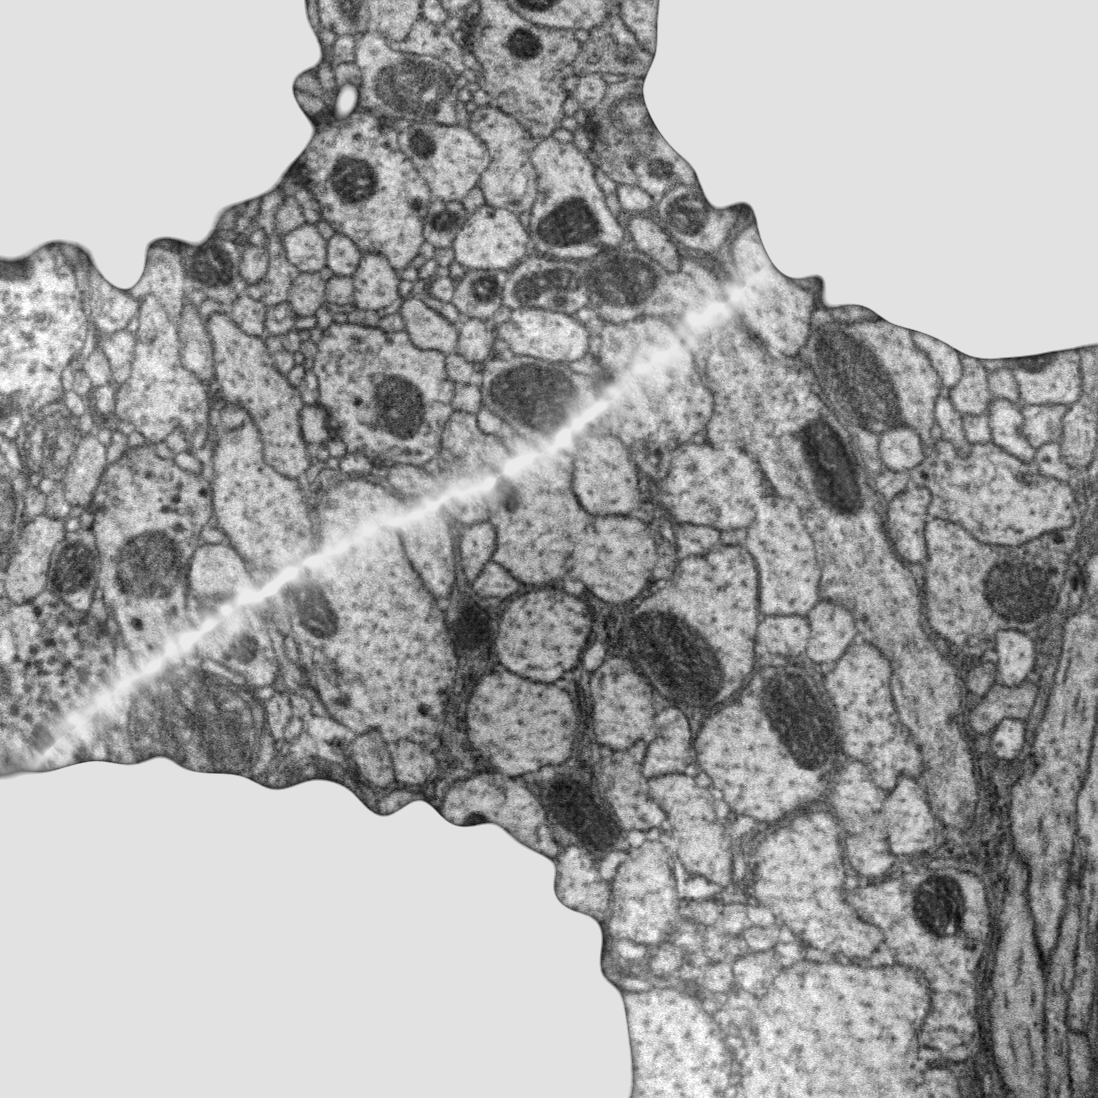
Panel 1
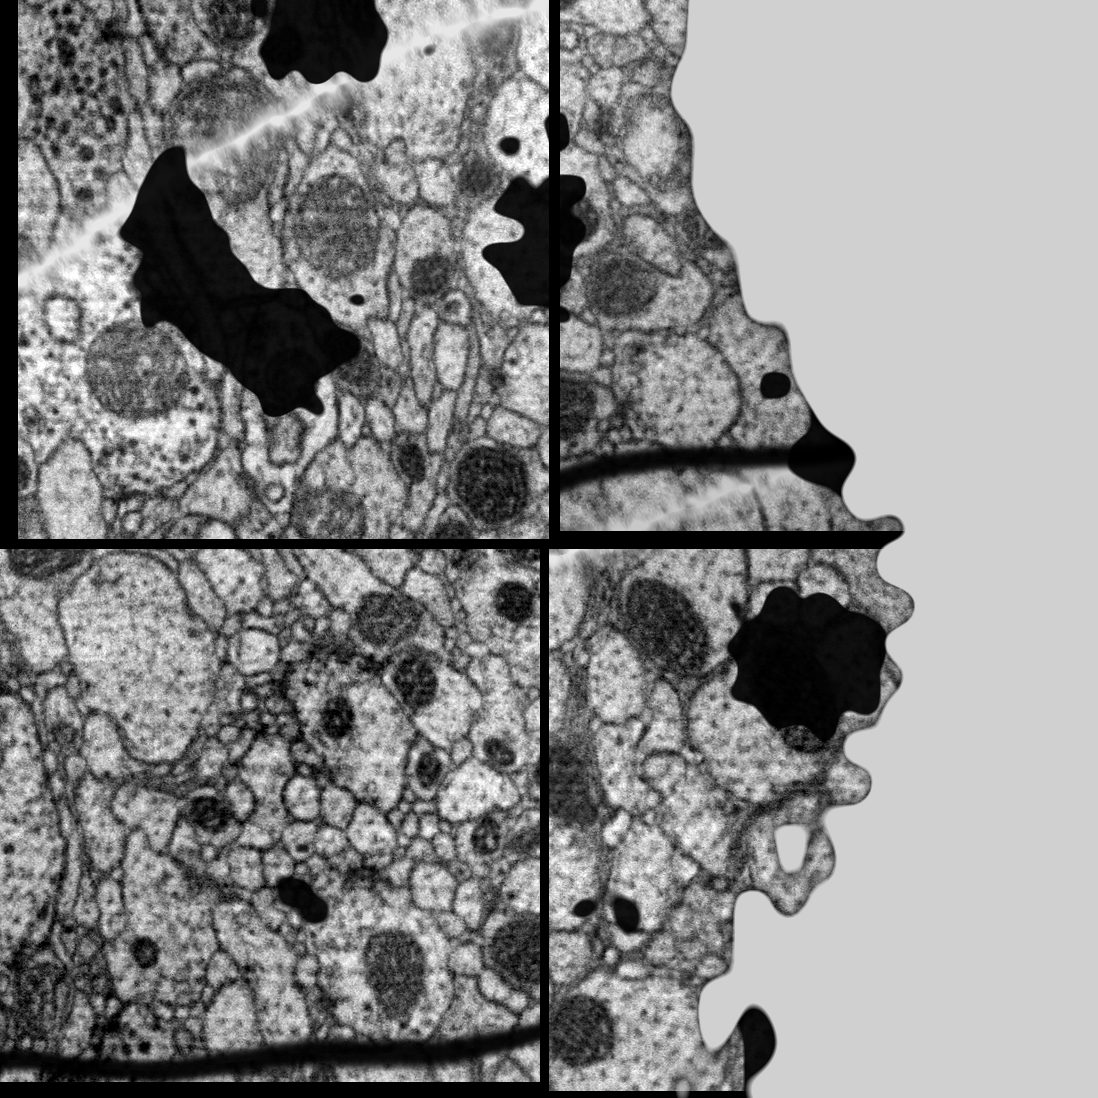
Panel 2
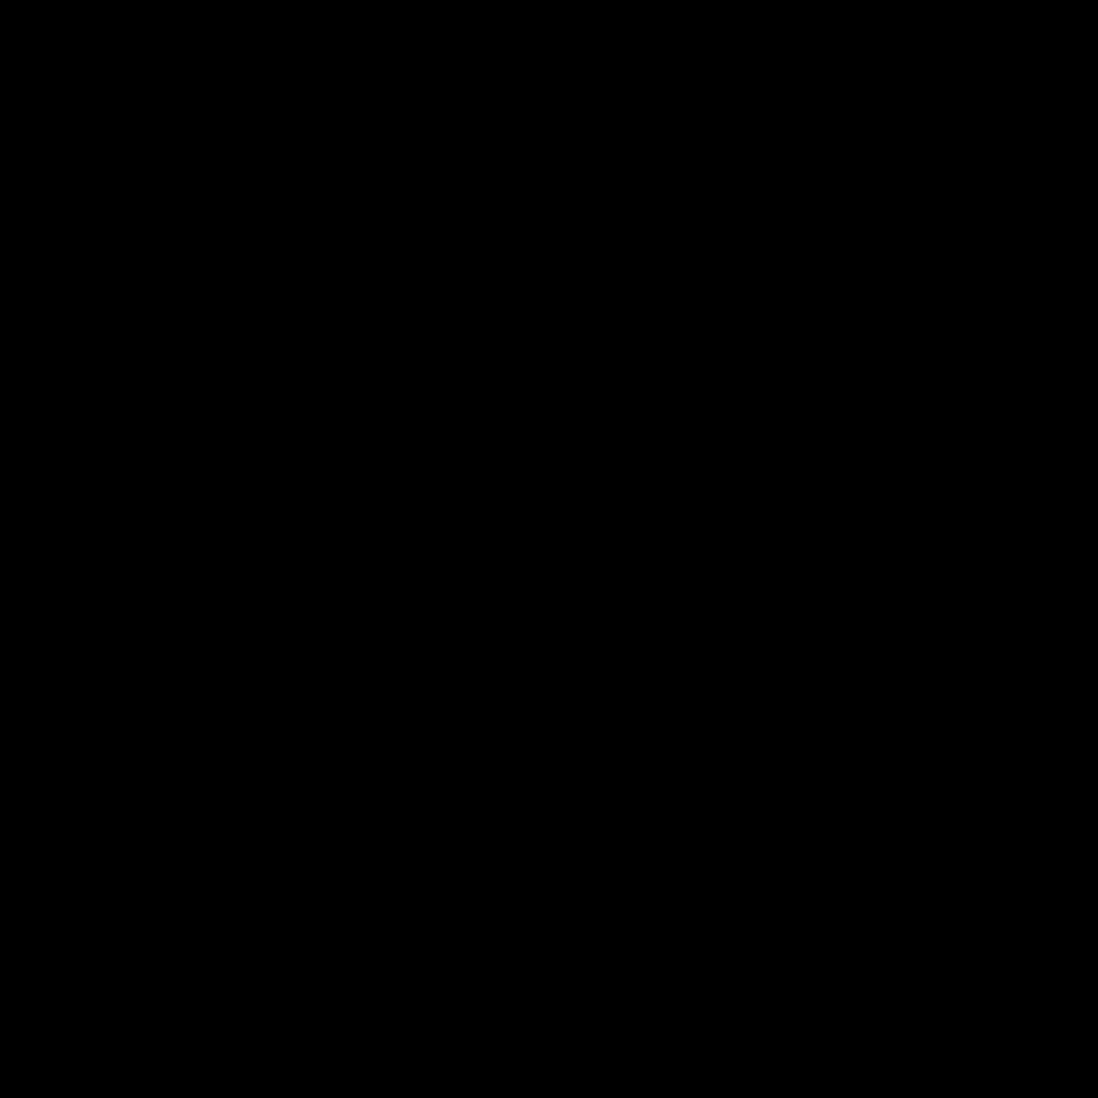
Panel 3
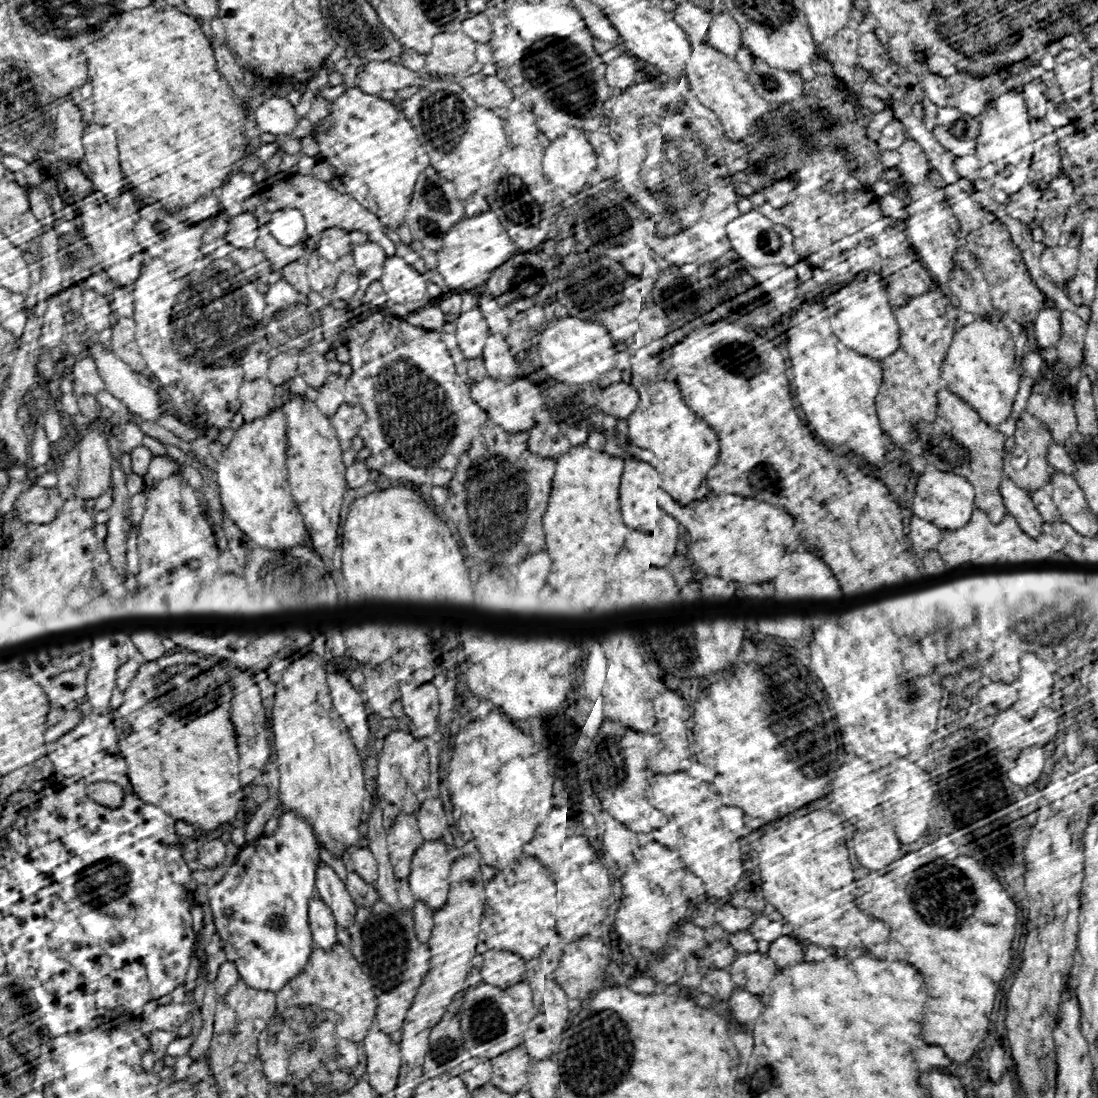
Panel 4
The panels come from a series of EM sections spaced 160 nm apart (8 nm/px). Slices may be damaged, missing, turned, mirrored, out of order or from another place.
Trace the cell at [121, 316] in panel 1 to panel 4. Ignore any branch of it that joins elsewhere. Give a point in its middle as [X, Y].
[109, 230]

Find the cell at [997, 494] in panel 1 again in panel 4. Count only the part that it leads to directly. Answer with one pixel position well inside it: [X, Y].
[1002, 554]

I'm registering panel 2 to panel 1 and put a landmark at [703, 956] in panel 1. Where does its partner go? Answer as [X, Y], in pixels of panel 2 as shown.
[695, 942]

